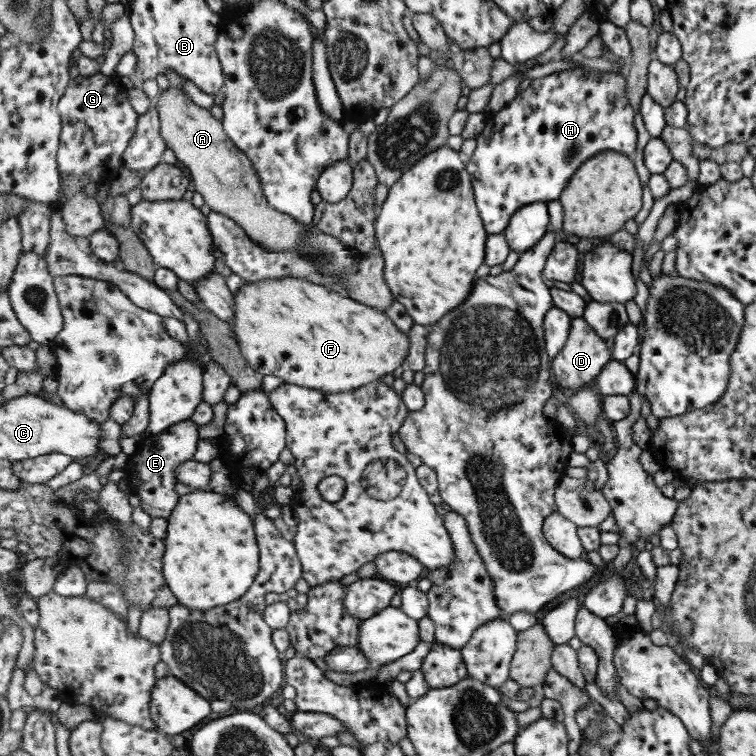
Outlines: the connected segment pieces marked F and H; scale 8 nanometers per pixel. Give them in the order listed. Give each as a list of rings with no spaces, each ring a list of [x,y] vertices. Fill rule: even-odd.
[[[281,278],[281,280],[269,280],[269,282],[253,282],[253,284],[245,282],[241,286],[239,294],[237,294],[236,304],[237,317],[235,317],[235,324],[232,325],[233,332],[235,332],[235,336],[241,342],[239,346],[241,346],[244,358],[256,372],[263,376],[277,376],[283,379],[285,383],[324,390],[327,393],[344,393],[377,381],[386,374],[392,374],[393,370],[397,370],[397,368],[406,368],[405,358],[407,358],[407,352],[409,352],[408,333],[399,331],[399,328],[393,324],[393,320],[385,312],[366,306],[364,303],[351,300],[351,298],[346,296],[341,296],[339,292],[329,290],[325,286],[319,286],[319,284],[314,282],[307,282],[303,278]]]
[[[577,67],[532,80],[503,110],[485,113],[485,128],[475,138],[476,149],[467,161],[467,167],[488,235],[502,234],[508,229],[514,214],[524,206],[559,201],[568,188],[571,176],[599,153],[617,151],[629,156],[634,154],[637,130],[633,118],[636,112],[629,102],[627,84],[626,73]]]

